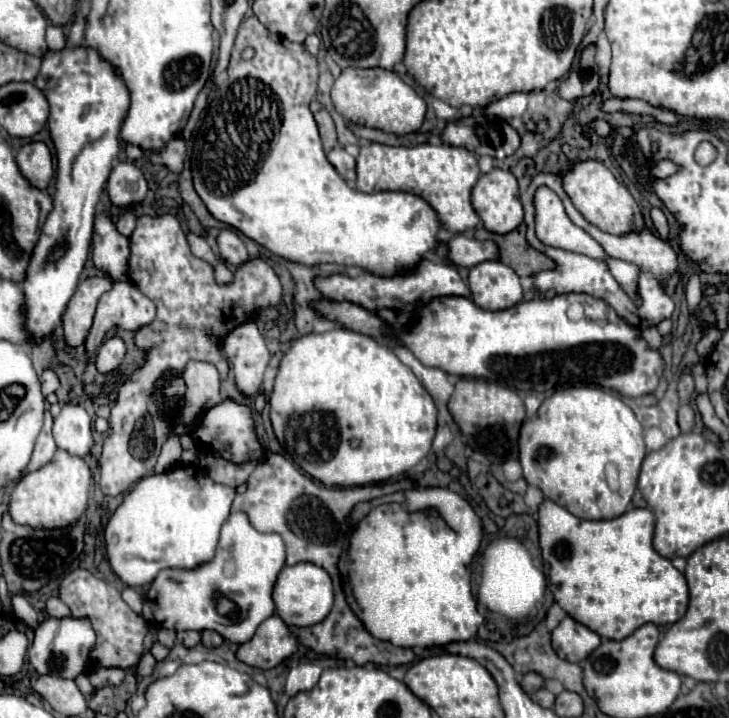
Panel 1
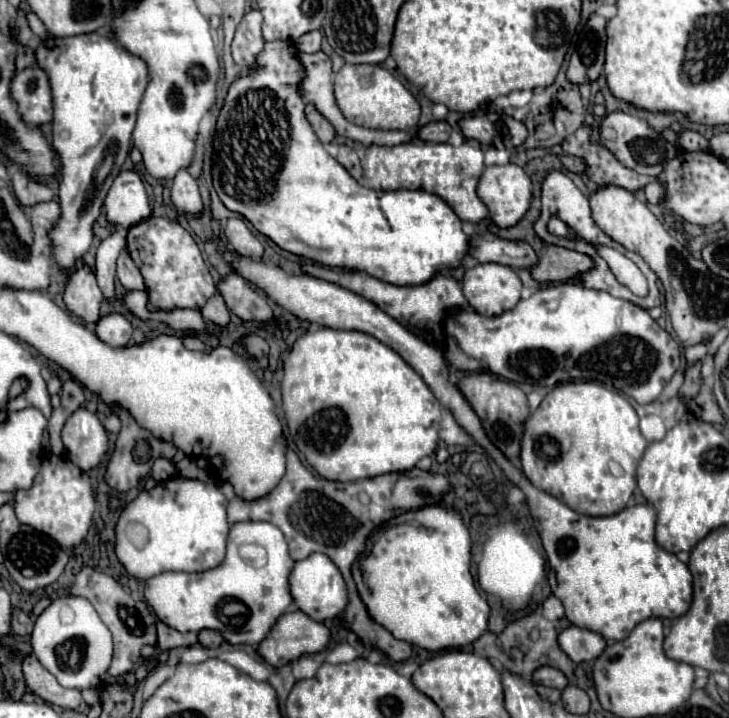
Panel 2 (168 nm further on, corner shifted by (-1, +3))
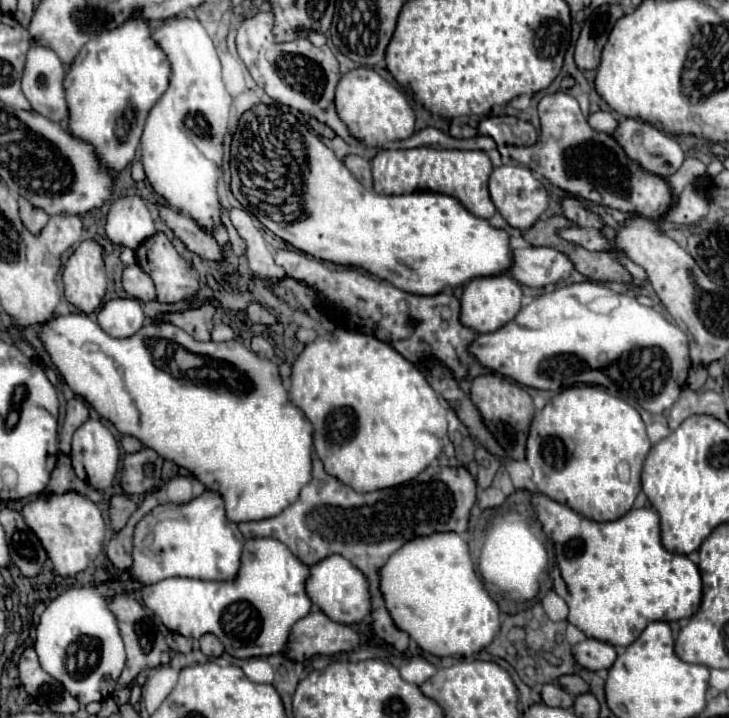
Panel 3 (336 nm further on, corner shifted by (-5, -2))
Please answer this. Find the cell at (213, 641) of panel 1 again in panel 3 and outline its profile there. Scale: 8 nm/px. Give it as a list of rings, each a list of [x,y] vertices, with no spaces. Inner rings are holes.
[[[207,633],[207,635],[203,635],[203,637],[199,639],[199,649],[201,649],[207,657],[221,657],[221,655],[223,655],[223,645],[221,645],[221,641],[219,641],[215,635],[211,635],[211,633]]]

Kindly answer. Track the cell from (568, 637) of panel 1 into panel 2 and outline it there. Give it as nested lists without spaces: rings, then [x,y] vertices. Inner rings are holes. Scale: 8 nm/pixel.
[[[569,626],[559,632],[557,638],[561,650],[573,660],[573,662],[589,662],[595,660],[603,648],[605,648],[605,638],[597,632]]]

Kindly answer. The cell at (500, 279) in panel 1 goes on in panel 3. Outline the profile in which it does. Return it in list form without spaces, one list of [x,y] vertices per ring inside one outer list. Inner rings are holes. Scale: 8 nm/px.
[[[495,275],[495,277],[481,277],[473,279],[463,289],[461,297],[461,323],[477,333],[491,333],[509,323],[517,311],[521,309],[521,287],[509,275]]]

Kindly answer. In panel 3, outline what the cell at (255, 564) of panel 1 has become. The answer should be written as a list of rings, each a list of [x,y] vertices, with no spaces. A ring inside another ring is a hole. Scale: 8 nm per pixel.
[[[263,537],[245,543],[241,569],[233,581],[171,577],[147,585],[141,591],[141,597],[169,631],[181,633],[189,639],[213,633],[221,639],[225,651],[237,659],[269,657],[285,651],[295,621],[311,613],[313,601],[305,591],[307,577],[309,567],[303,565],[281,541]]]

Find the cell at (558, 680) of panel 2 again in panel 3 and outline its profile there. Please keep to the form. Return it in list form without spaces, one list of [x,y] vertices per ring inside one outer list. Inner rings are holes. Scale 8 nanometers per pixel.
[[[563,675],[559,679],[559,685],[567,693],[571,693],[571,695],[581,695],[581,693],[587,693],[589,691],[589,685],[581,677],[577,677],[577,675]]]

